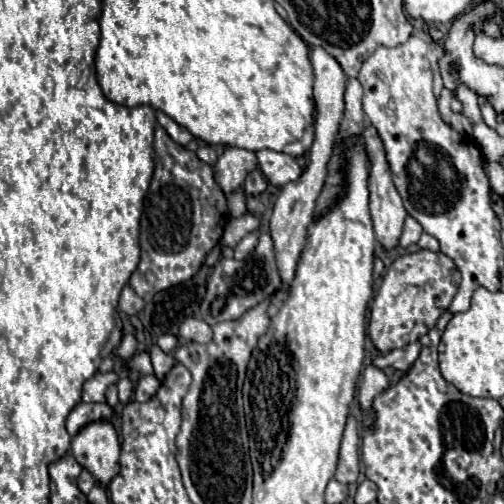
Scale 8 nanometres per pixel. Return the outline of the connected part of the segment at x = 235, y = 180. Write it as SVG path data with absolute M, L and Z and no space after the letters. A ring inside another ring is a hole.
M227 147L225 153L219 157L215 171L215 181L221 185L223 193L229 195L231 191L239 189L245 181L245 177L257 167L257 157L253 151L239 149L239 147Z

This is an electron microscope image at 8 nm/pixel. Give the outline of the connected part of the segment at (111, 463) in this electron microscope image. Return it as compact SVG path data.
M89 423L71 441L71 455L85 467L101 487L117 475L119 441L111 423Z

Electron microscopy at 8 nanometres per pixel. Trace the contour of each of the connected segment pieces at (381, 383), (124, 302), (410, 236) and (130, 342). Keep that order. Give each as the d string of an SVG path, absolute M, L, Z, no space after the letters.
M369 365L365 371L363 371L363 381L361 381L361 387L359 387L359 401L361 401L361 409L363 409L363 415L365 415L365 423L371 423L373 421L373 413L371 413L371 401L377 393L381 393L383 389L389 387L389 379L387 375Z
M127 285L125 289L123 289L123 293L121 293L121 299L119 299L119 309L123 311L123 313L127 313L127 315L137 315L141 309L143 309L143 299L141 297L137 297L135 293L133 293L133 289Z
M407 217L407 219L405 219L405 227L403 227L401 241L419 241L421 233L423 233L421 225L419 225L413 217Z
M131 333L123 335L123 341L119 345L119 355L123 359L129 359L129 357L135 355L135 351L137 351L137 339L135 339L135 335L131 335Z

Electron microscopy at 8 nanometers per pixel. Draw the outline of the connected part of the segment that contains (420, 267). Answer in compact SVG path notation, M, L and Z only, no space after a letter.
M419 249L417 253L397 257L383 277L383 283L371 303L369 337L375 349L385 355L409 343L415 343L421 335L433 329L441 313L447 311L451 299L455 297L459 281L461 275L455 263L443 253Z

